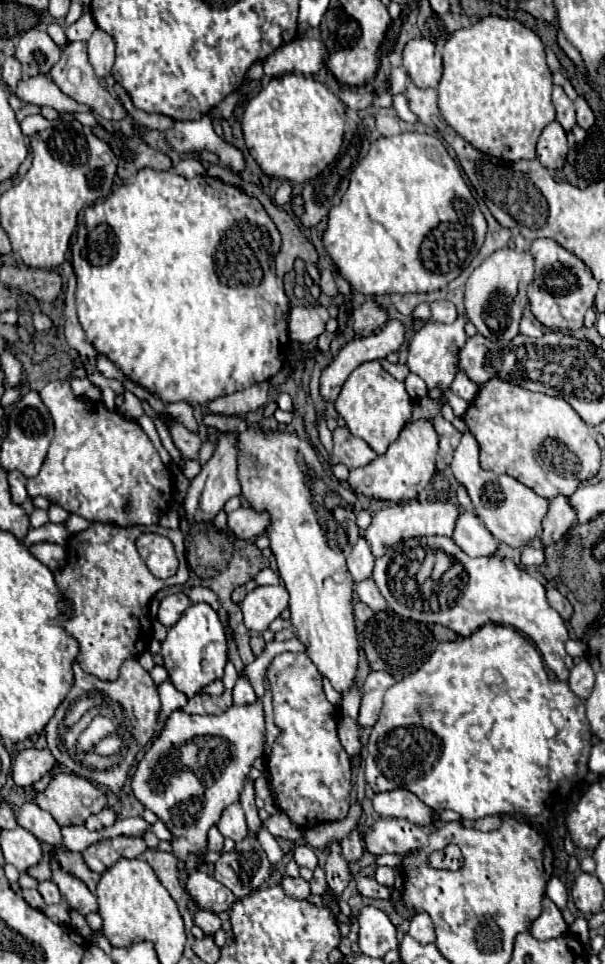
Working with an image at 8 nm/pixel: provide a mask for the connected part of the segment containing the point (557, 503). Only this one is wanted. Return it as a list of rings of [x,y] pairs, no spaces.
[[[555,496],[553,500],[549,500],[549,512],[545,516],[543,532],[541,532],[543,546],[557,542],[575,522],[577,522],[577,514],[575,508],[569,504],[567,496]]]

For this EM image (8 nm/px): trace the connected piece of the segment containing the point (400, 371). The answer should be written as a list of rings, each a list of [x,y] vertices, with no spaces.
[[[381,358],[379,364],[381,364],[381,366],[383,366],[391,376],[395,376],[395,378],[401,380],[401,382],[403,382],[403,380],[407,378],[407,374],[409,374],[409,368],[407,368],[405,364],[391,364],[391,362],[385,360],[385,358]]]

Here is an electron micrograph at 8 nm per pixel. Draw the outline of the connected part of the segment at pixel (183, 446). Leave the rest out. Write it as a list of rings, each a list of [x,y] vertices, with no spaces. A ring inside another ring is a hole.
[[[173,424],[169,426],[169,434],[173,438],[173,444],[177,446],[177,450],[185,456],[185,458],[191,458],[191,460],[197,460],[199,456],[199,450],[201,450],[201,440],[197,434],[189,432],[183,424]]]

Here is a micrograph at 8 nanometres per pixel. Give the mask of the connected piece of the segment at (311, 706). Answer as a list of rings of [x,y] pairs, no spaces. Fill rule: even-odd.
[[[283,652],[267,668],[273,694],[275,724],[281,728],[267,772],[273,782],[279,808],[299,826],[343,820],[349,812],[351,762],[337,738],[339,708],[323,692],[323,678],[307,654]]]

